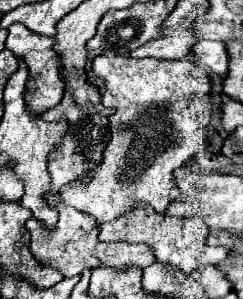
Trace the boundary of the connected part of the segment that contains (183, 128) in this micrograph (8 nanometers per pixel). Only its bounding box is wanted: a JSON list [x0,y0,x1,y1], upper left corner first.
[58,54,214,228]

